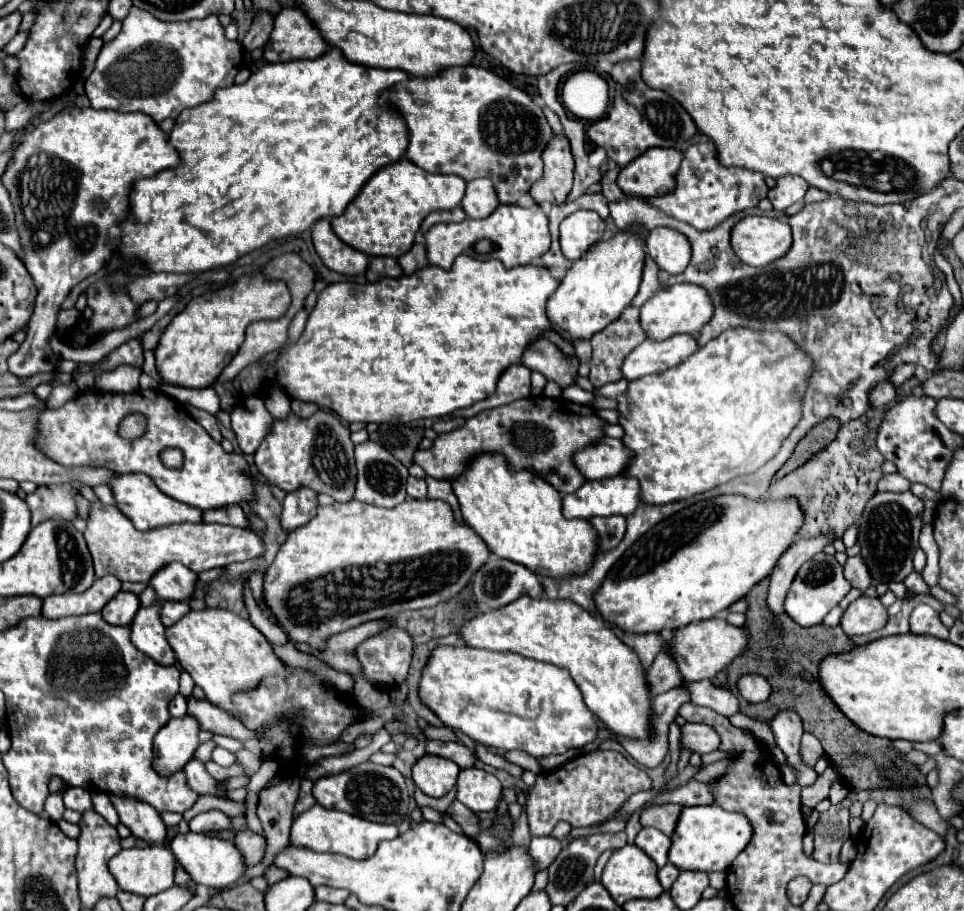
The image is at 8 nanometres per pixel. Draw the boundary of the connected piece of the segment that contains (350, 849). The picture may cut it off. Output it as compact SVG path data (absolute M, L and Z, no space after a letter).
M319 803L301 813L293 825L291 825L291 843L299 847L309 847L319 853L341 853L351 859L369 859L375 851L379 841L395 839L397 827L393 825L379 825L369 823L365 819L359 819L355 815L337 811L337 809L325 809Z

